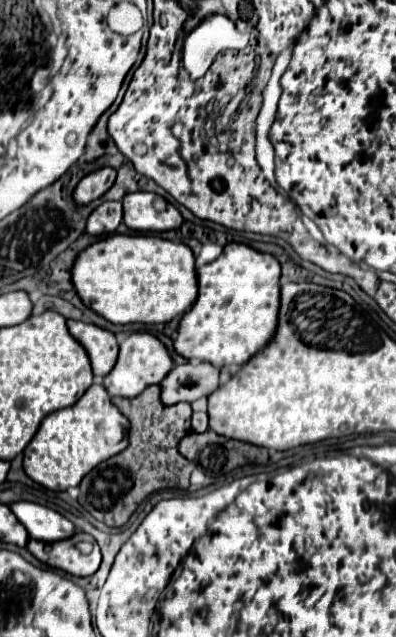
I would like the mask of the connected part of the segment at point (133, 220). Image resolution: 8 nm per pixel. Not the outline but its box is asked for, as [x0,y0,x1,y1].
[123,193,183,231]

